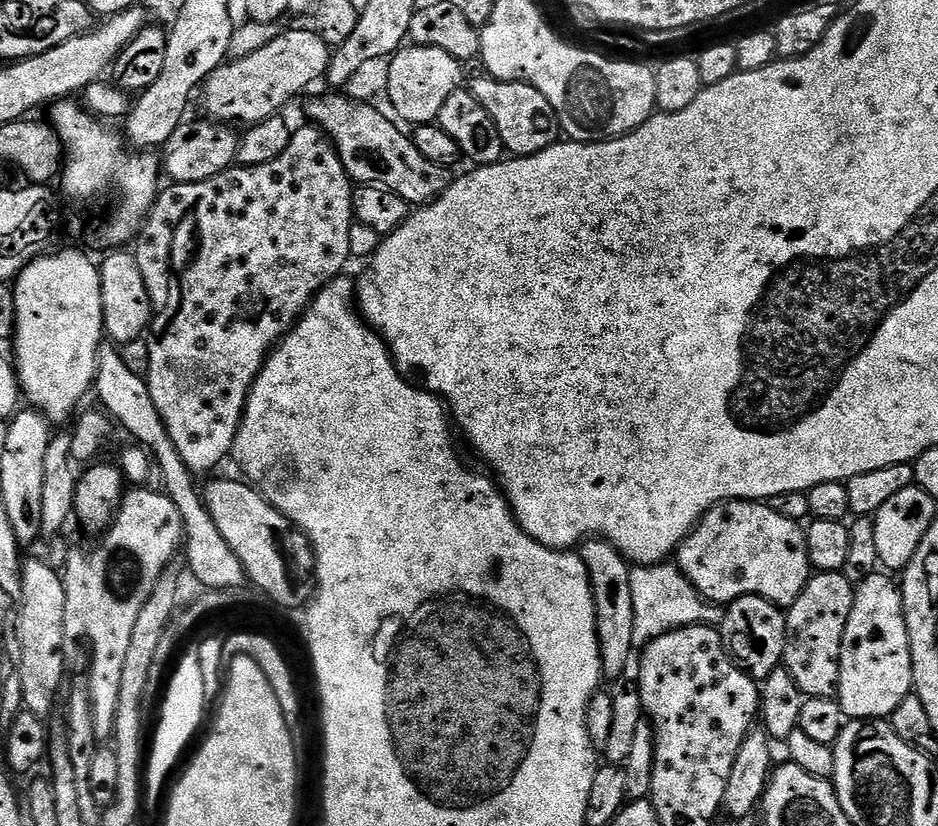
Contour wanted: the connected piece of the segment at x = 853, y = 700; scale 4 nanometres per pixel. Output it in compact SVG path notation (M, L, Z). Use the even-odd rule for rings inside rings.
M873 574L859 581L850 622L842 638L838 699L848 720L883 720L913 691L910 638L901 589L888 576Z

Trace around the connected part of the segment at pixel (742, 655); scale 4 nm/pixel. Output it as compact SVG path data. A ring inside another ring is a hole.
M740 596L724 608L724 621L718 627L724 649L757 682L783 665L786 646L785 613L761 596Z

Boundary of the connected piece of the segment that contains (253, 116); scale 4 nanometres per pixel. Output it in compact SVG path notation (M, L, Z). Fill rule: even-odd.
M304 28L281 31L269 44L262 46L262 50L254 50L254 54L246 58L229 59L208 76L202 85L204 108L208 111L205 113L217 122L235 122L240 126L262 122L274 115L272 107L276 100L284 104L306 91L315 80L323 81L329 59L330 46L316 31L308 29L307 32ZM256 92L264 108L256 108Z

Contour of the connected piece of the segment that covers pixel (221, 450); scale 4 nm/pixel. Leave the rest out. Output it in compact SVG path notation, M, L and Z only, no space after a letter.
M297 127L292 133L290 146L274 158L274 162L266 162L257 168L233 166L222 174L210 178L206 182L193 184L172 184L165 187L157 196L148 219L135 241L134 255L138 262L138 270L142 270L142 278L146 278L146 290L152 303L152 323L149 344L149 370L147 374L150 398L154 398L154 406L158 406L158 414L162 414L162 422L174 442L178 446L178 454L182 454L182 462L194 474L212 472L224 459L232 456L232 447L236 441L236 431L240 429L240 420L244 417L244 407L248 405L248 395L268 359L273 348L283 340L288 331L295 326L297 320L304 315L314 297L337 276L345 271L348 255L352 252L352 194L354 182L348 171L342 166L340 155L332 145L328 135L319 127Z

